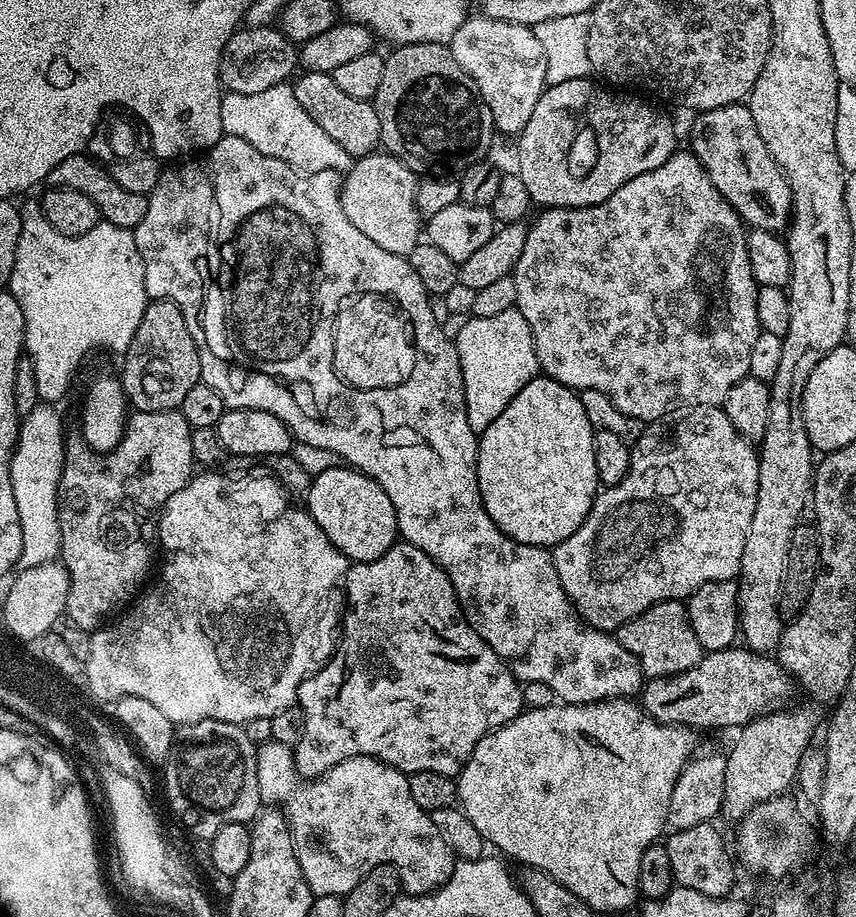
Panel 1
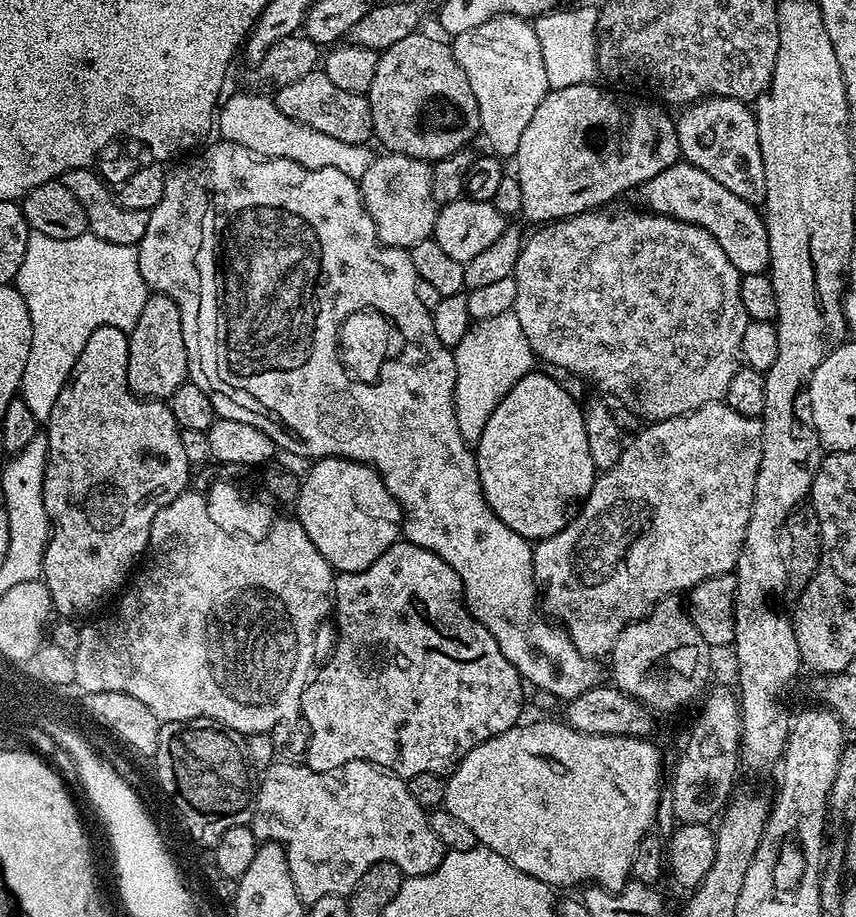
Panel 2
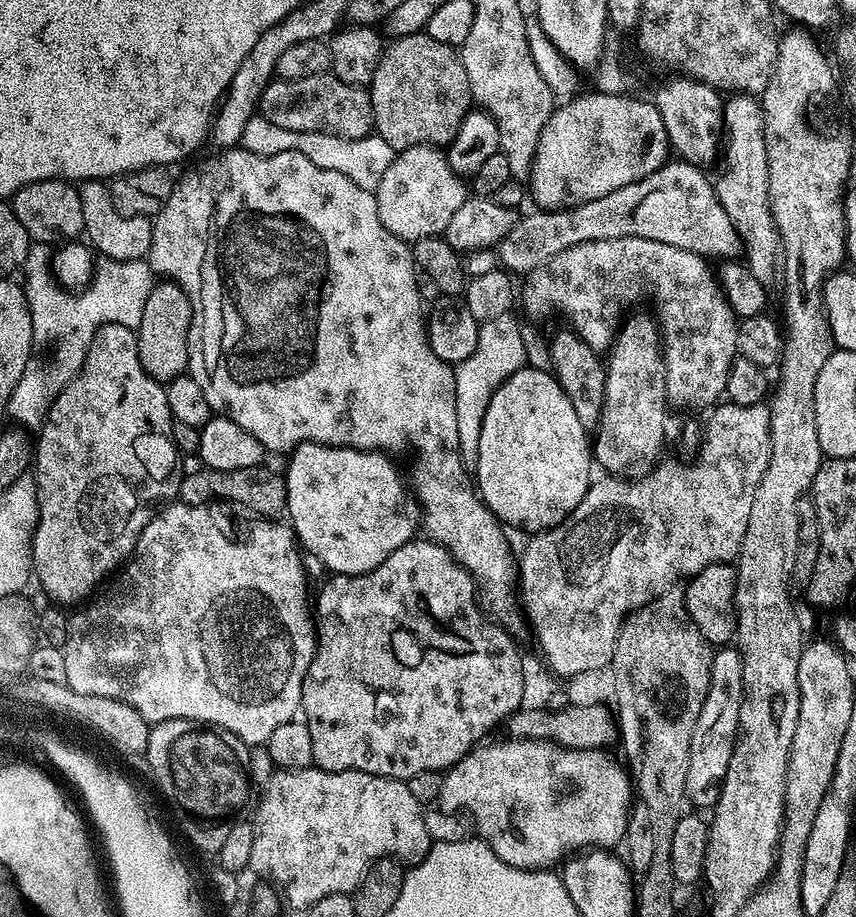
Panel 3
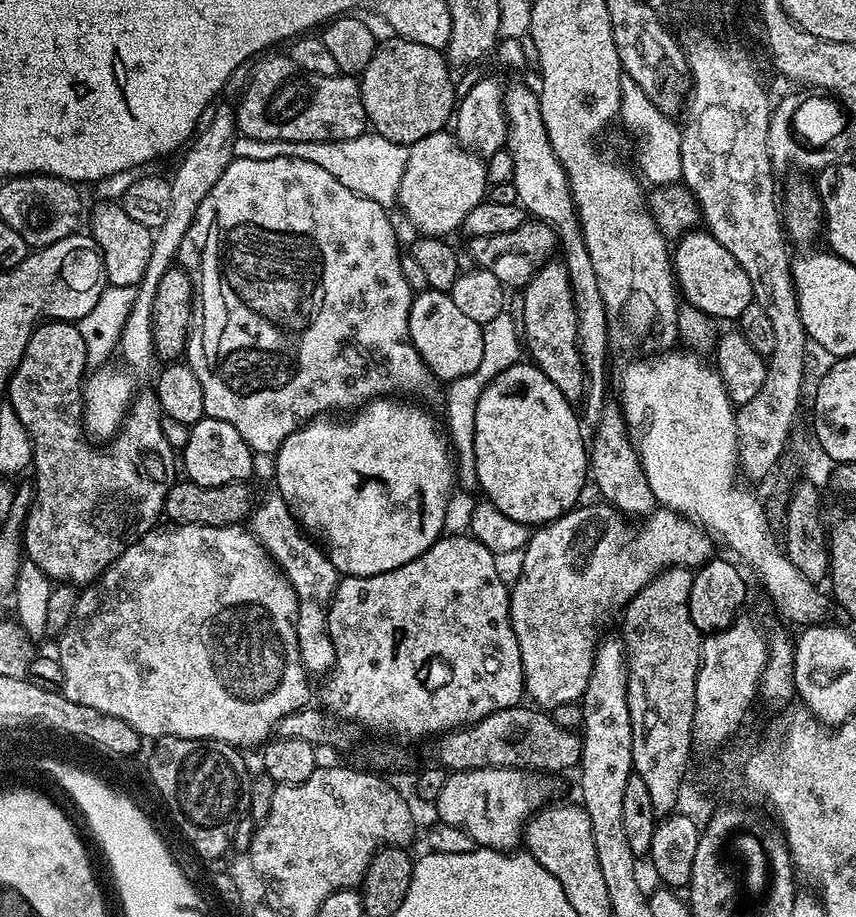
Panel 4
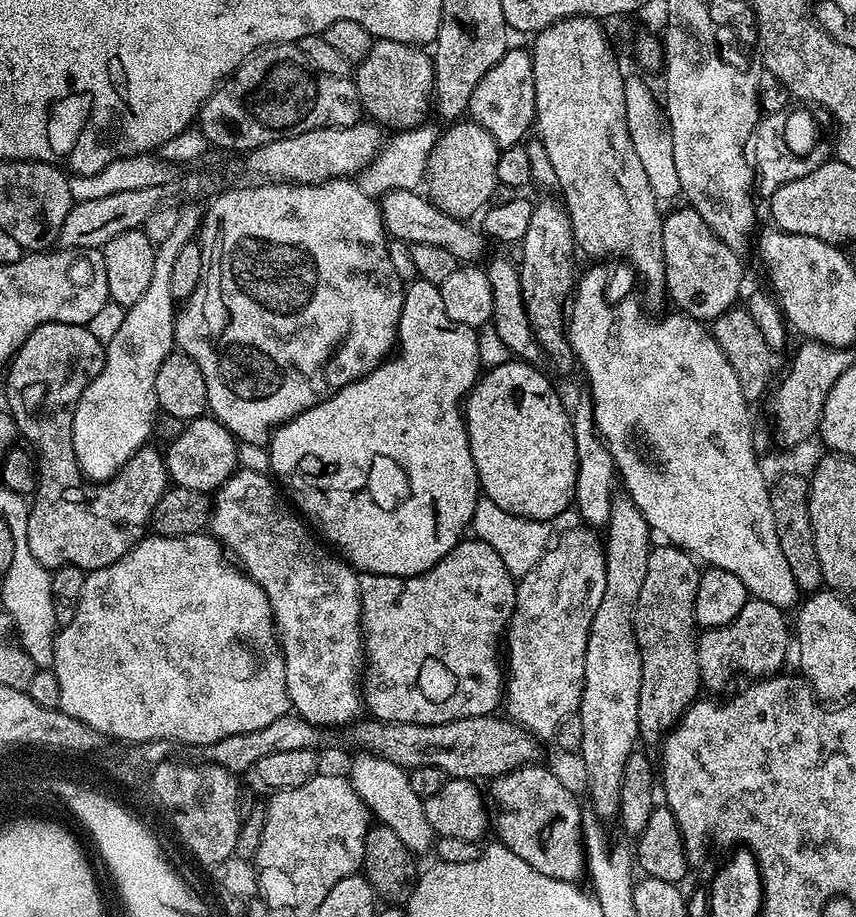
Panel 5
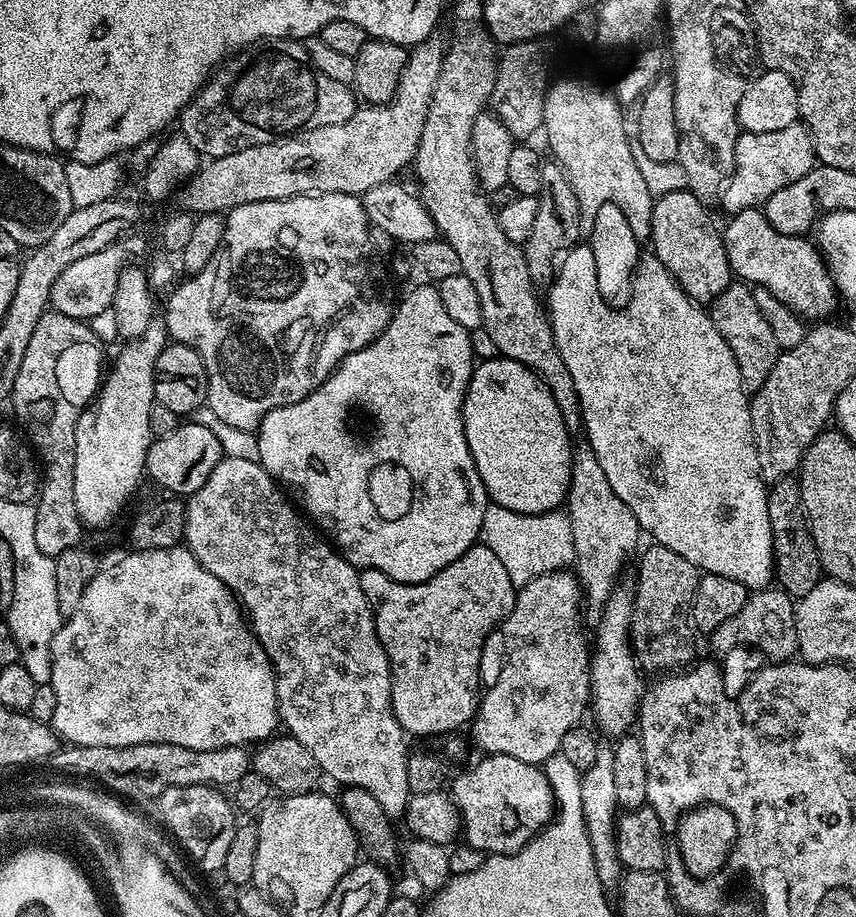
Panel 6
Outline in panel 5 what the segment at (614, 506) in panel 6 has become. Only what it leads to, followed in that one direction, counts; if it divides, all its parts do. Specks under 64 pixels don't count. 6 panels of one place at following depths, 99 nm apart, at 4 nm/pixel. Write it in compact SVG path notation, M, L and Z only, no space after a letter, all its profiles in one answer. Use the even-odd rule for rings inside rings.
M584 394L576 404L576 409L571 409L572 433L574 434L574 450L576 451L576 494L574 497L575 511L580 511L580 516L585 525L607 525L612 509L614 491L612 487L618 484L616 465L612 462L610 450L604 444L600 432L594 422L591 396Z

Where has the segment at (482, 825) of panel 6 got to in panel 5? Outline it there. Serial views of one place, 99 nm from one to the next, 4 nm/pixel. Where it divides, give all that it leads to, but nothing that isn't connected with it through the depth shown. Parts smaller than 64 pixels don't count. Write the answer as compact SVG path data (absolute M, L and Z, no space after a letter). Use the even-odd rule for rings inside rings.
M537 762L529 764L523 768L515 768L513 772L508 772L505 776L497 776L491 781L492 787L492 800L490 796L490 804L494 809L496 807L496 814L494 810L494 830L496 826L496 836L501 845L510 849L514 854L518 854L518 858L522 858L530 866L534 866L534 870L538 870L538 874L546 874L555 880L570 880L573 882L579 881L585 875L585 855L584 855L584 842L581 840L581 813L582 806L579 802L572 797L572 792L551 772L548 768L543 768L543 763Z

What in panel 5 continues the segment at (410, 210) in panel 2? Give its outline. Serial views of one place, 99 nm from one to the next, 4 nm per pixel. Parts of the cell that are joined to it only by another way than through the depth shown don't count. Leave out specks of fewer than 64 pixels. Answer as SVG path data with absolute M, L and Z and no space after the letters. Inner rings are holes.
M470 118L451 123L446 132L436 137L436 145L428 159L426 192L433 204L438 205L447 216L467 221L468 216L483 213L488 208L490 193L498 184L499 146Z

